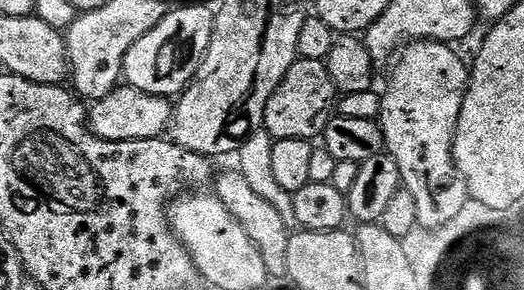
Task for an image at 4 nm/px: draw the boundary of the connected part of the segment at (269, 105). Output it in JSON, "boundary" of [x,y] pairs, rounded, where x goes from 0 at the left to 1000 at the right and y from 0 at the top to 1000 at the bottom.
{"boundary":[[[567,203],[561,224],[542,255],[534,297],[511,338],[500,397],[506,452],[525,483],[573,476],[594,490],[605,486],[622,445],[622,424],[641,372],[641,307],[626,255],[620,217],[613,207]]]}

